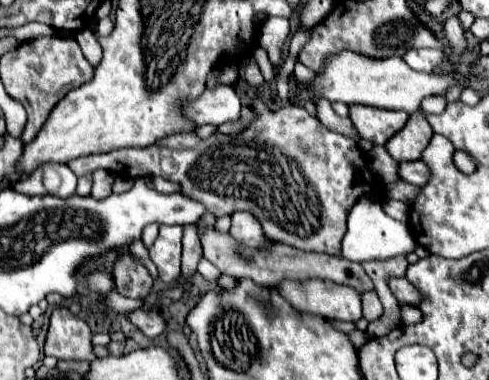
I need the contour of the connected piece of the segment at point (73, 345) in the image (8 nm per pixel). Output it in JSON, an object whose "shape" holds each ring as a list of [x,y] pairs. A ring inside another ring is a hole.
{"shape":[[[65,307],[53,309],[43,351],[45,355],[53,355],[63,361],[95,361],[89,325],[71,315]]]}

